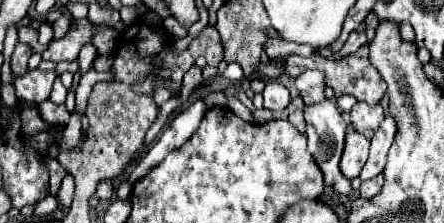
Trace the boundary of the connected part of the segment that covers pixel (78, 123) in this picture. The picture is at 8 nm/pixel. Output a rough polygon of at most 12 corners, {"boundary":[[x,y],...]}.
{"boundary":[[74,111],[64,129],[64,149],[80,141],[82,119]]}

